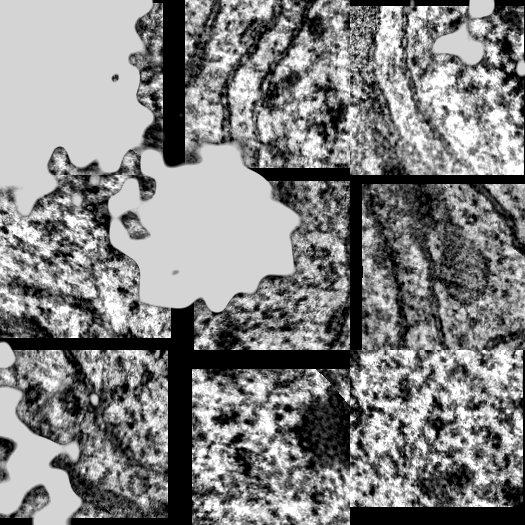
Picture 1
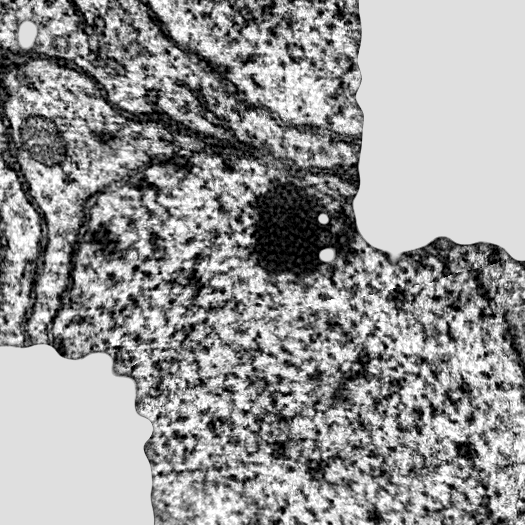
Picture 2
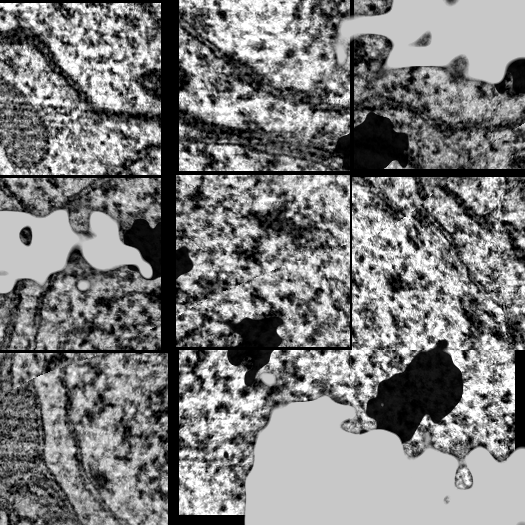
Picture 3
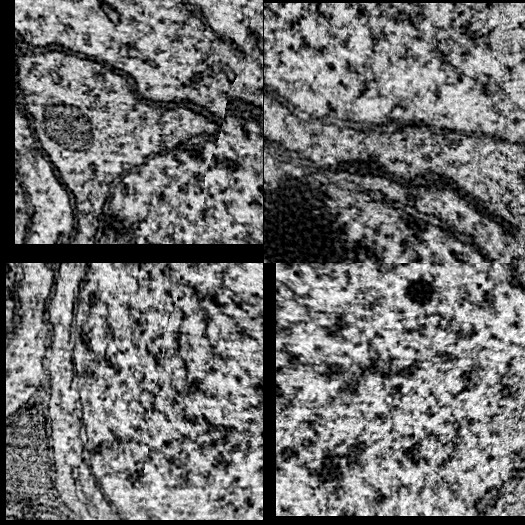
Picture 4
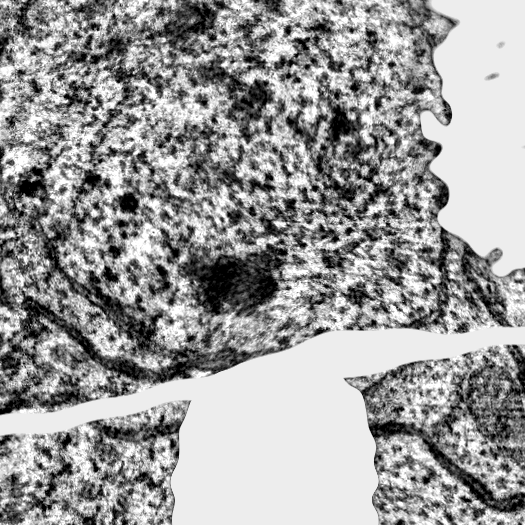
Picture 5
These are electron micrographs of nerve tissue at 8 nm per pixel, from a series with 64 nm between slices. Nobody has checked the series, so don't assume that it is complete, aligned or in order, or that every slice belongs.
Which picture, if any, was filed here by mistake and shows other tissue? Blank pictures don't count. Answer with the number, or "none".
none

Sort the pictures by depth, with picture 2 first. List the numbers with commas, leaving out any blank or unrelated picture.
2, 4, 1, 5, 3

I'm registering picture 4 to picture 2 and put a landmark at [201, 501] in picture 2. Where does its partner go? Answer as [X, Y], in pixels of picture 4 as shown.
[205, 511]

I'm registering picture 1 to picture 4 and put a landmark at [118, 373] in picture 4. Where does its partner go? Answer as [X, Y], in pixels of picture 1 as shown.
[303, 156]

